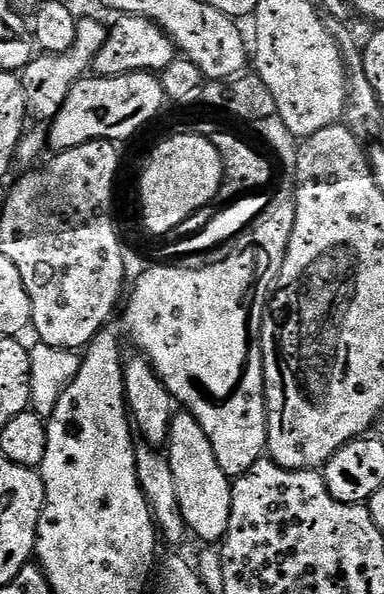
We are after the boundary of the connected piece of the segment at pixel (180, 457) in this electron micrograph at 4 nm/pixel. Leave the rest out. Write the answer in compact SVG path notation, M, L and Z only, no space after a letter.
M179 412L175 415L169 439L169 461L173 480L177 480L177 500L181 504L188 531L207 542L203 544L222 543L231 520L233 482L221 464L217 464L213 444L209 444L209 436L205 436L205 428L201 428L201 424L191 414Z

